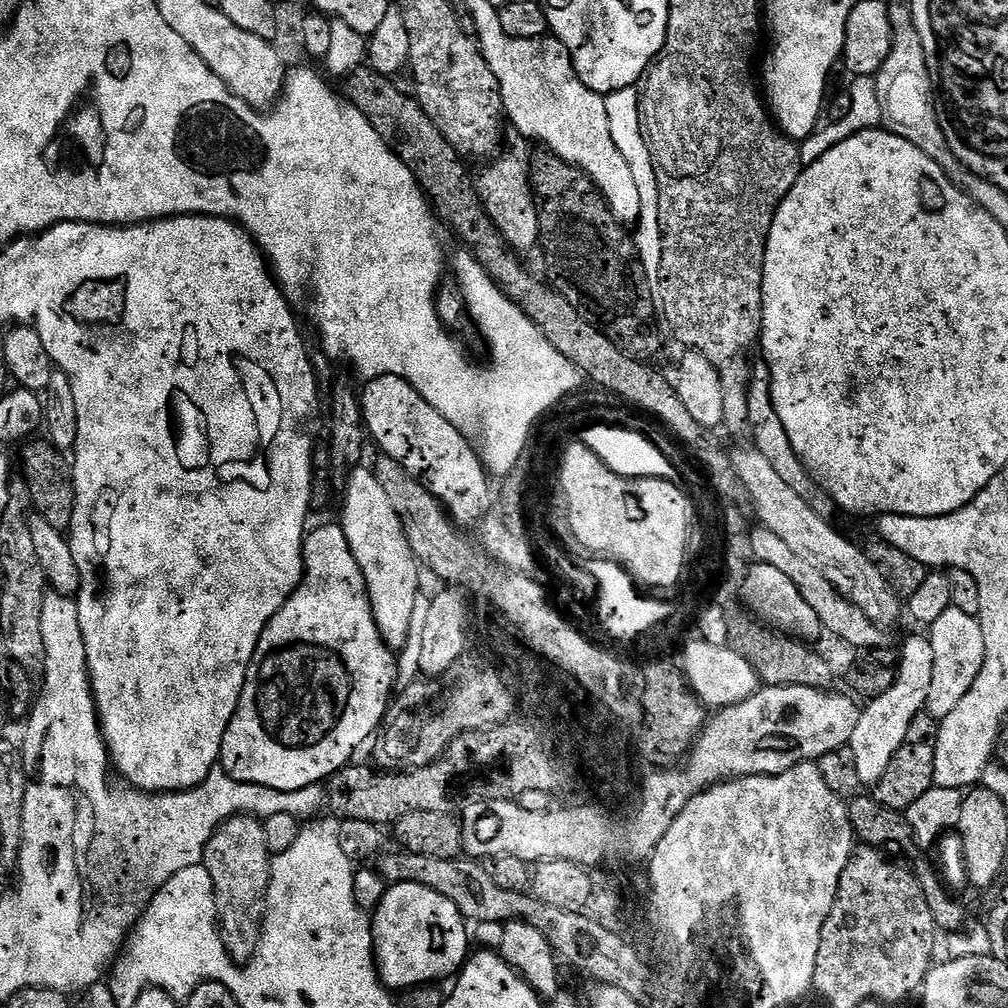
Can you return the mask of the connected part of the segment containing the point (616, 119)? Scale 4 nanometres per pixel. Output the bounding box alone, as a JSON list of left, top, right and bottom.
[604,88,662,274]

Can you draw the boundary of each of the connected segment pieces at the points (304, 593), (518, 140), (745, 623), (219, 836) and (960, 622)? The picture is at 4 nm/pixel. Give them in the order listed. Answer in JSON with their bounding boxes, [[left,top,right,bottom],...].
[[218,523,398,790],[475,135,540,254],[729,615,832,689],[203,814,272,965],[927,608,986,718]]

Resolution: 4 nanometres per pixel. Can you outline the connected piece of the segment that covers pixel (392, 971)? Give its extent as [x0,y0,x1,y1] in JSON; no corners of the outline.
[371,884,469,990]

